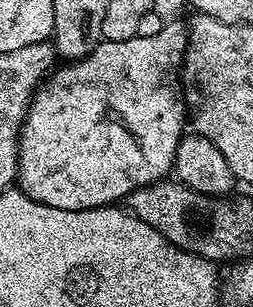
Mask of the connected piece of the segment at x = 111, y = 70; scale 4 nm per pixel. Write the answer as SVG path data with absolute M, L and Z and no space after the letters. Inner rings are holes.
M166 20L161 30L147 38L135 36L122 41L102 40L85 57L77 61L70 61L54 68L50 79L42 80L34 93L29 110L25 116L25 122L21 125L21 136L17 139L17 180L21 192L31 199L43 203L47 207L59 207L63 211L79 211L80 209L104 209L114 203L126 200L129 193L147 184L168 178L173 167L173 153L176 151L183 136L183 130L187 125L187 110L182 94L178 92L179 73L175 68L183 61L182 49L185 43L183 25L177 21Z

